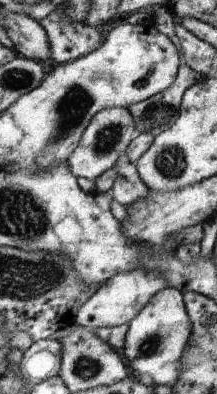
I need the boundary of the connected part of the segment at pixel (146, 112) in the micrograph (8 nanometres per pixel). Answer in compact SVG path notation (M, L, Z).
M185 61L179 72L179 80L171 88L132 105L129 110L135 118L137 133L159 135L171 128L179 114L183 95L199 79L199 73Z

